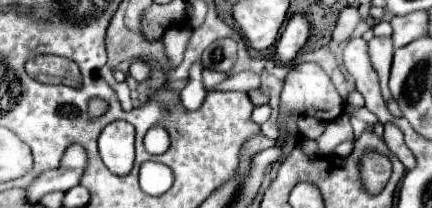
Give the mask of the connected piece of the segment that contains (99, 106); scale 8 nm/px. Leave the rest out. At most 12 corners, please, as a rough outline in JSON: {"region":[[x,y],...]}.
{"region":[[91,99],[89,117],[105,115],[109,109],[107,101]]}

